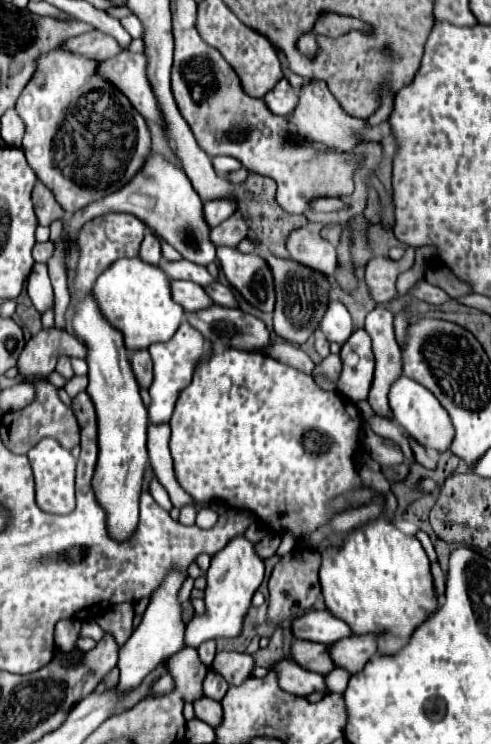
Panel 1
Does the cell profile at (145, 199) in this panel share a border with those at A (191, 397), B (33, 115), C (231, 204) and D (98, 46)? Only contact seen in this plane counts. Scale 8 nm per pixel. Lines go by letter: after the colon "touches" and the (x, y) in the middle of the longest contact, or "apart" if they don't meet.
A: apart
B: touches (115, 189)
C: touches (204, 217)
D: apart

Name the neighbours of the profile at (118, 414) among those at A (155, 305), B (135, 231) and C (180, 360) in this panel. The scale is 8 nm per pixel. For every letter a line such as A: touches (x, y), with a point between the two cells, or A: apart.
A: touches (109, 321)
B: touches (82, 296)
C: touches (147, 415)

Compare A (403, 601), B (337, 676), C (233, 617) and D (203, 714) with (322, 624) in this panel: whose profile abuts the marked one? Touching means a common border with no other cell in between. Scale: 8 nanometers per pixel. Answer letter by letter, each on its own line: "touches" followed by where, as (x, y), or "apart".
A: touches (342, 619)
B: apart
C: apart
D: apart

